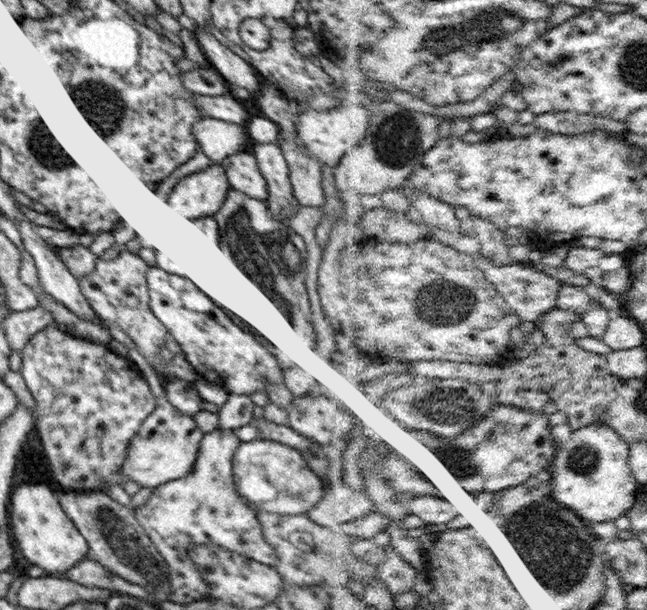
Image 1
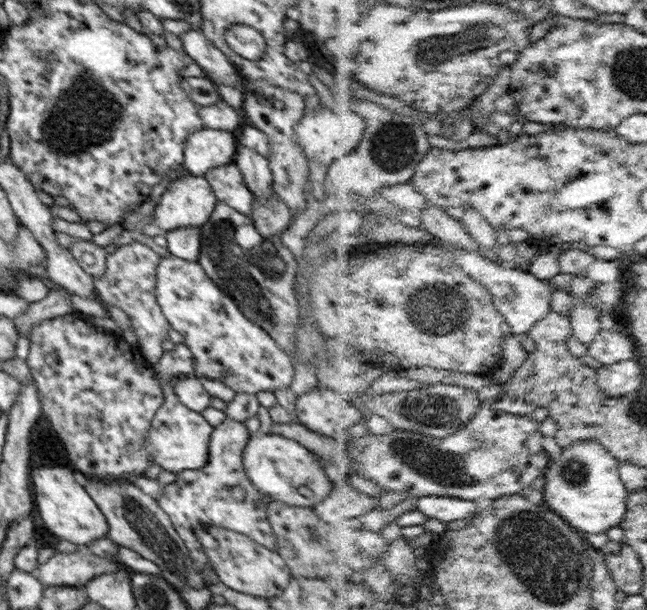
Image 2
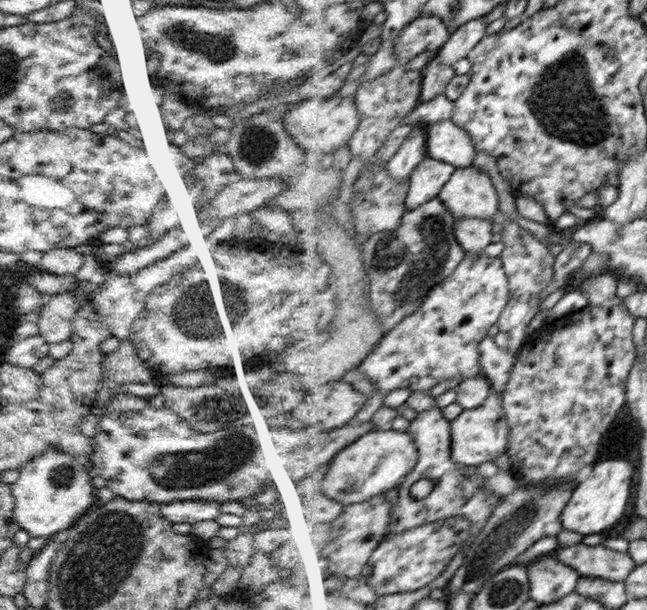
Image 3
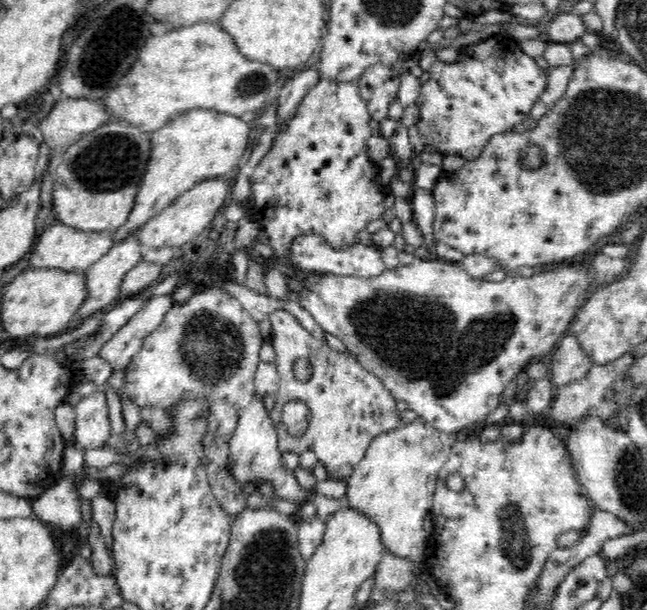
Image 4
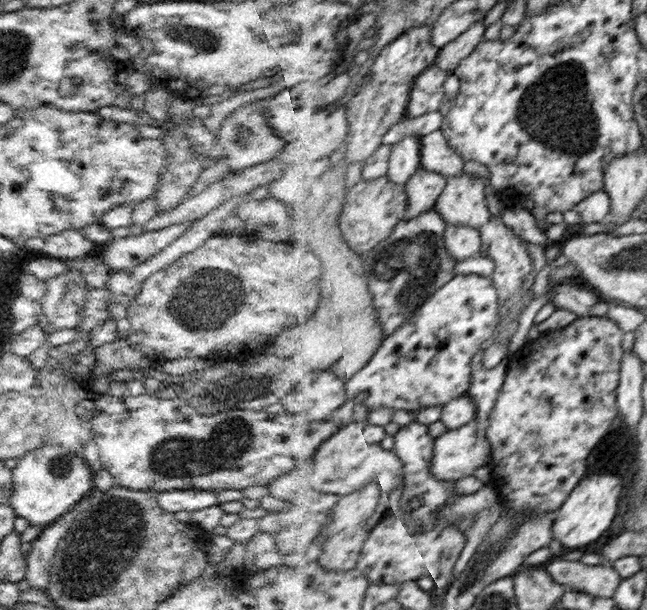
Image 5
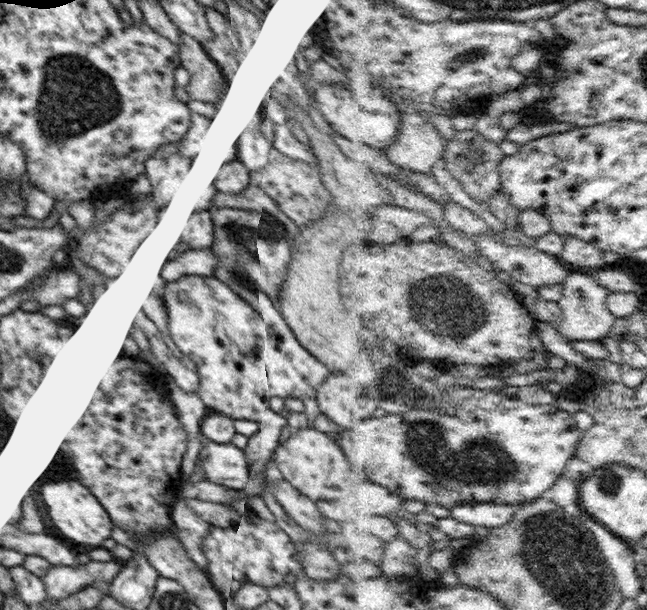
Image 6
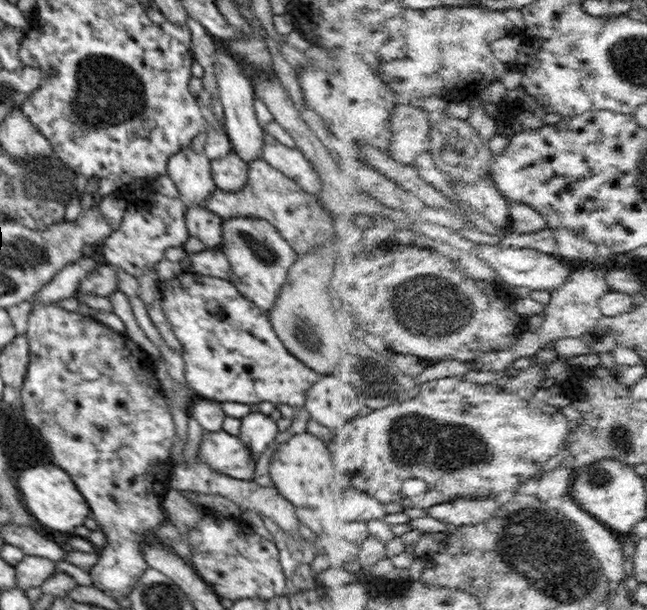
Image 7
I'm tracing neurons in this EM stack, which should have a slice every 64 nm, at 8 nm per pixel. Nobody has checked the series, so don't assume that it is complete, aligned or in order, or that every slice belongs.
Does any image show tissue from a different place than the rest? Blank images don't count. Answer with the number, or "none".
4

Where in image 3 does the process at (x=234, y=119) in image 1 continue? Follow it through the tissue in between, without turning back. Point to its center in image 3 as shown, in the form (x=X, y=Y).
(x=440, y=108)

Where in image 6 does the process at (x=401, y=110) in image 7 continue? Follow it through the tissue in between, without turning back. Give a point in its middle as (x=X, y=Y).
(x=422, y=147)

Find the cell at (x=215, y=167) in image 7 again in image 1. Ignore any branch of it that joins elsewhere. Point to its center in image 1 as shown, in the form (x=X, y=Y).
(x=242, y=170)

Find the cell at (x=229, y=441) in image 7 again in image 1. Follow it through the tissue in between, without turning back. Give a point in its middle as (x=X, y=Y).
(x=166, y=448)

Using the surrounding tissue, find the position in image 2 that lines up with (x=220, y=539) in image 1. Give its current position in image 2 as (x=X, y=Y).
(x=233, y=527)

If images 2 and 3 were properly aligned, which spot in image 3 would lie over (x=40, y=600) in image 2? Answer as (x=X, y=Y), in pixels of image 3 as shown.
(x=625, y=594)

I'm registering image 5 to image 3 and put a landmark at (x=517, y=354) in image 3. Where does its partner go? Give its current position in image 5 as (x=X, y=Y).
(x=504, y=370)

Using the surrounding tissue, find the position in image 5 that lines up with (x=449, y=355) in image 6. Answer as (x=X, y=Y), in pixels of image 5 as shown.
(x=203, y=350)

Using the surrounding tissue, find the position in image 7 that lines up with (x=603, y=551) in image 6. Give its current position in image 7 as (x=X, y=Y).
(x=589, y=541)

